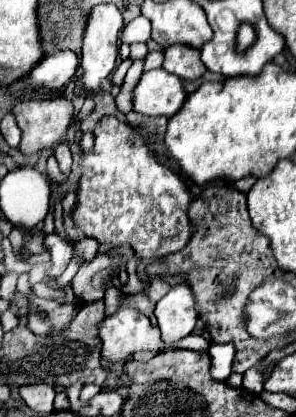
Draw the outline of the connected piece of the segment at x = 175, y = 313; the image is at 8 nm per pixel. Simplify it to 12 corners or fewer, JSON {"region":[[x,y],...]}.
{"region":[[176,283],[156,305],[162,341],[188,337],[198,321],[196,297]]}

